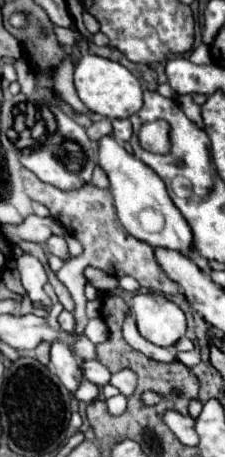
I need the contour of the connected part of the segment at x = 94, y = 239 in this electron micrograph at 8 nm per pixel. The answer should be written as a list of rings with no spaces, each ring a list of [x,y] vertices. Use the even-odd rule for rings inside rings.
[[[21,169],[21,179],[23,179],[27,195],[33,201],[43,203],[51,211],[51,217],[61,221],[61,225],[69,233],[73,233],[83,245],[83,253],[79,257],[69,259],[57,271],[59,281],[69,289],[71,297],[75,301],[75,329],[73,329],[73,335],[83,335],[85,325],[89,321],[87,315],[85,315],[85,305],[87,303],[85,303],[85,295],[83,295],[83,269],[89,267],[89,265],[111,275],[113,271],[117,271],[117,278],[131,275],[139,281],[139,285],[143,289],[151,289],[155,293],[163,293],[163,295],[179,293],[179,285],[173,279],[169,279],[165,275],[165,271],[161,269],[161,265],[157,263],[153,247],[149,247],[147,243],[137,241],[135,237],[131,237],[127,233],[127,229],[119,223],[109,189],[99,189],[93,183],[85,183],[81,189],[75,189],[75,191],[59,191],[57,187],[51,187],[47,183],[43,183],[37,175],[31,175],[31,171],[27,171],[27,169]]]

